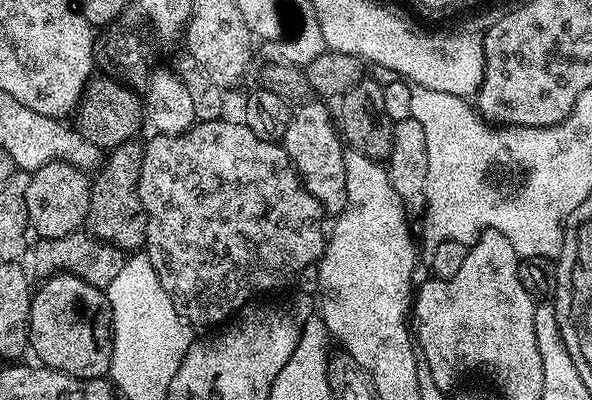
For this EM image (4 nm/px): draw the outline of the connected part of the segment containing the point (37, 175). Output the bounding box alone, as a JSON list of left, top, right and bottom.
[26,162,90,239]

